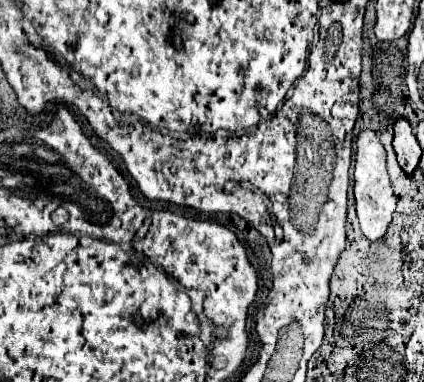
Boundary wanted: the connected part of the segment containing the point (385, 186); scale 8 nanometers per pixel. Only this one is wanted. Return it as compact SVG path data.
M364 129L358 135L356 141L356 165L354 165L354 195L356 195L356 209L358 209L358 219L360 219L360 227L362 233L366 235L366 239L370 241L378 241L384 237L394 209L396 209L396 197L392 193L392 185L388 179L388 171L386 171L386 149L380 143L378 135L370 129Z

